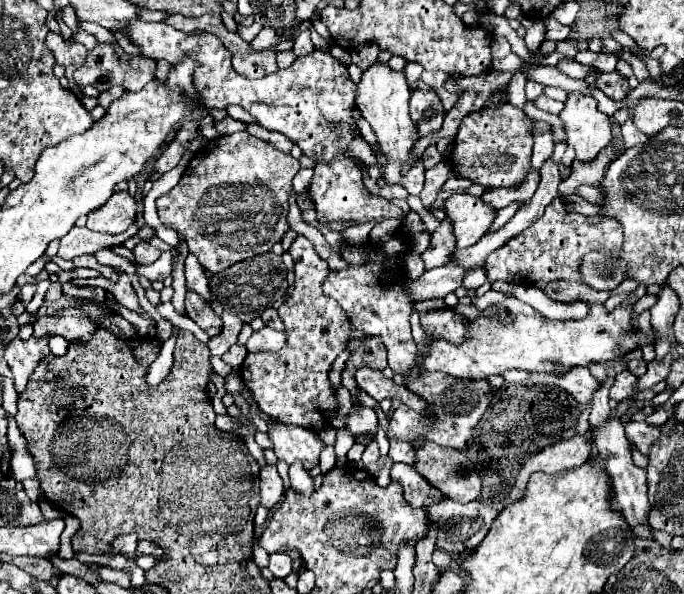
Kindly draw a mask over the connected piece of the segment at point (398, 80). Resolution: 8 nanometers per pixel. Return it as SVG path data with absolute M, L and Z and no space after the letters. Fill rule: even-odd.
M376 60L368 70L362 72L360 82L356 84L356 106L366 118L366 122L372 126L372 130L376 132L382 150L388 154L388 158L398 158L402 164L408 160L416 164L418 156L410 156L410 148L418 140L418 130L416 124L410 120L408 100L410 100L410 90L404 74L392 70L388 62L382 64Z

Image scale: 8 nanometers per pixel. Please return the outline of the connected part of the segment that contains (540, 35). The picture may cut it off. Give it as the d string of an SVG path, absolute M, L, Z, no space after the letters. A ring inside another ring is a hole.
M522 18L522 26L526 28L526 48L530 50L530 54L536 54L536 50L540 48L540 44L544 42L544 24L538 20L530 20L530 18Z

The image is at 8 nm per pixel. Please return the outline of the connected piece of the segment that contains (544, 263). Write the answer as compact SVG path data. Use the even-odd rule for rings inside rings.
M554 198L554 202L546 206L544 216L538 218L538 222L534 222L522 234L510 238L506 246L498 248L494 254L486 258L486 276L490 282L520 280L542 290L556 280L584 284L580 274L580 264L584 256L590 254L592 250L602 254L618 254L618 246L622 246L622 226L620 222L616 222L616 218L606 218L602 214L576 216L566 210L560 198Z

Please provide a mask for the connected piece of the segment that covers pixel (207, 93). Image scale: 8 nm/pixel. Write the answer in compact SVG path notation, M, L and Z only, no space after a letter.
M138 20L130 26L128 40L142 52L142 56L150 56L154 60L166 58L170 64L176 64L184 54L194 56L200 64L194 72L194 84L202 94L204 106L224 110L230 104L238 104L256 120L258 126L282 132L298 144L302 152L316 162L308 194L316 206L320 222L354 220L360 224L368 220L399 218L404 222L406 219L407 214L388 199L372 196L366 190L362 164L346 150L358 130L358 122L354 118L354 82L348 76L348 68L330 52L314 50L308 56L296 58L286 70L276 70L264 78L250 80L236 74L230 62L230 50L226 50L214 34L190 36L164 22Z

